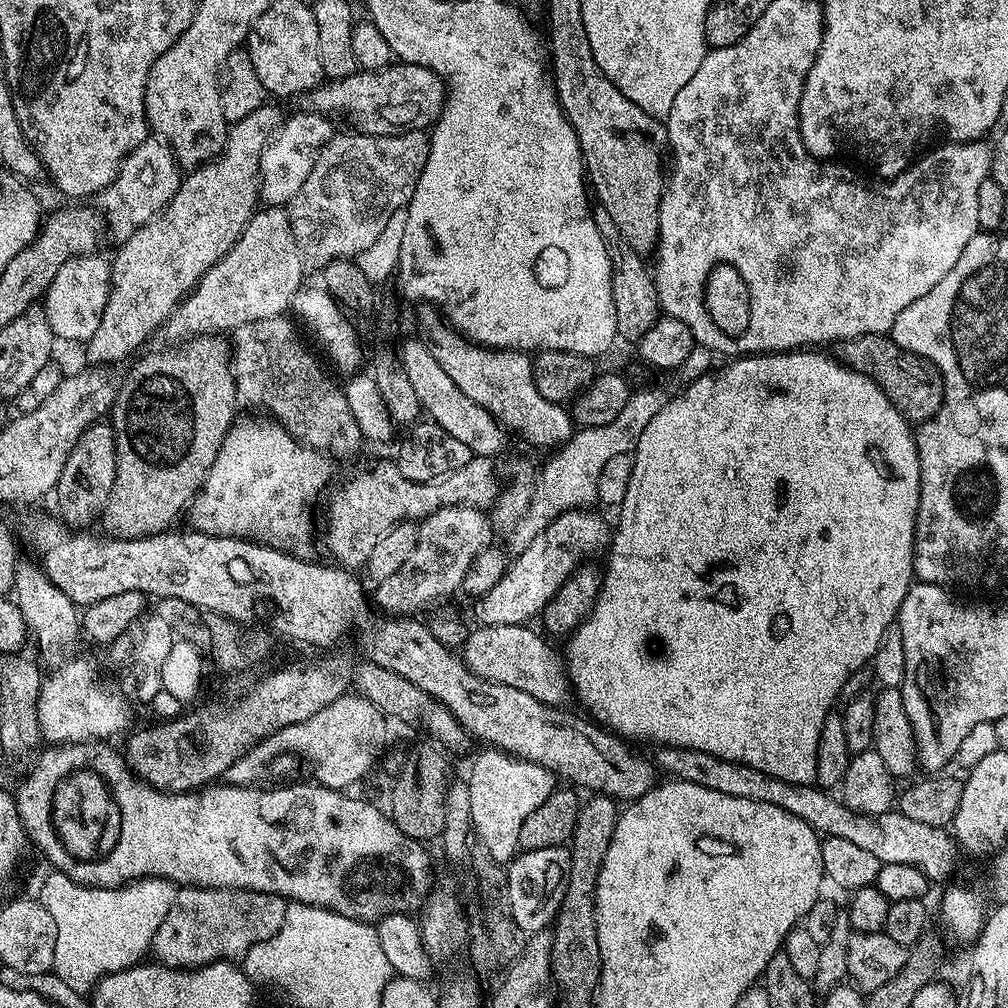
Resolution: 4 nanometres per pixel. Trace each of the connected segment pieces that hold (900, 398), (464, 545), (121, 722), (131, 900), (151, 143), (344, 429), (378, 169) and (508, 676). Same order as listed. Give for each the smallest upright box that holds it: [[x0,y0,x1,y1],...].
[[834,334,944,421],[375,506,494,618],[38,659,133,746],[38,870,178,994],[98,138,182,242],[230,316,366,457],[286,132,429,270],[462,625,570,706]]

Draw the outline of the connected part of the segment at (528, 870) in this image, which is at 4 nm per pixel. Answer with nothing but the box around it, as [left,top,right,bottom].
[507,848,570,934]

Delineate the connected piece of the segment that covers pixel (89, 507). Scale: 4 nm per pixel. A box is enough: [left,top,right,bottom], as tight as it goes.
[54,422,116,530]

